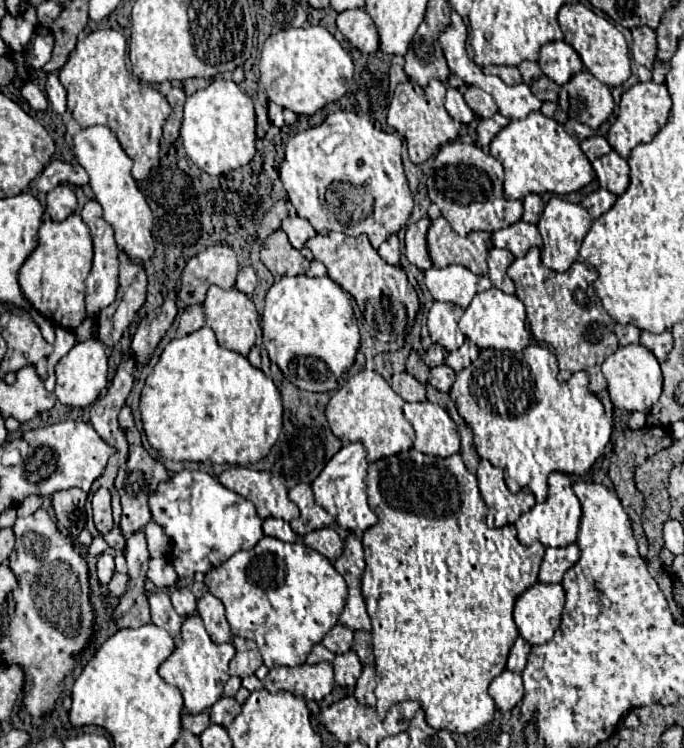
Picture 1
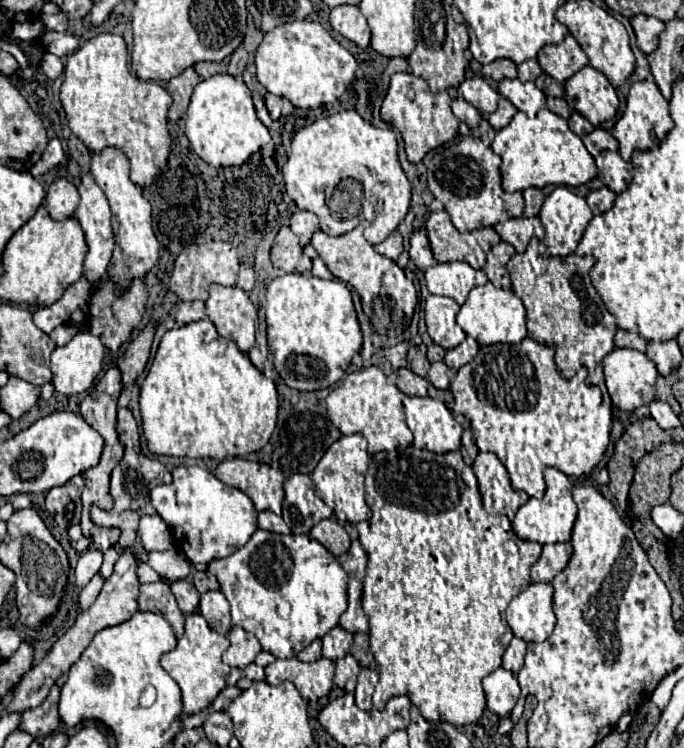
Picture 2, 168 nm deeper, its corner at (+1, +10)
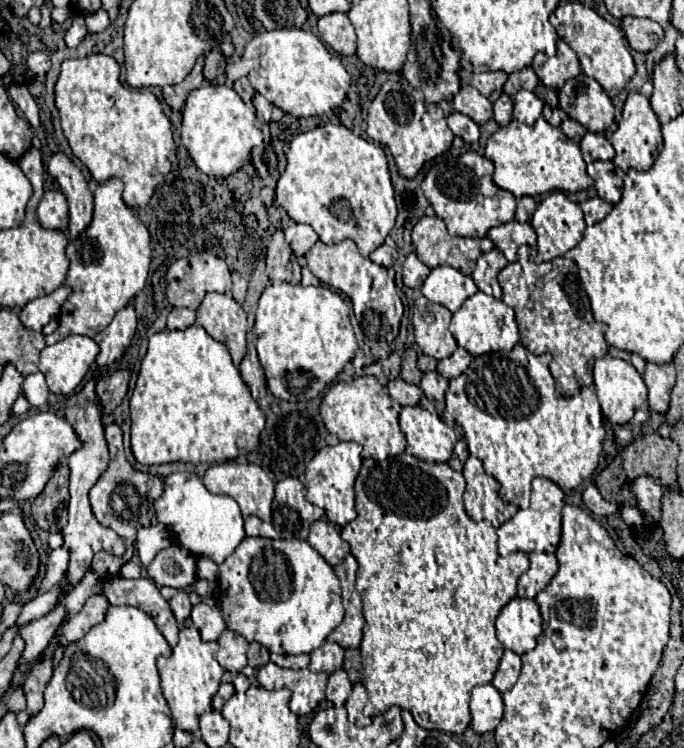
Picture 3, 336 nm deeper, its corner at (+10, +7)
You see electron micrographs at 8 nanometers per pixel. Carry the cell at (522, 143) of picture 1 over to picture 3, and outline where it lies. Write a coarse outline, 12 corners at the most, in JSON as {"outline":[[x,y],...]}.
{"outline":[[538,118],[486,142],[516,198],[592,186],[580,148]]}

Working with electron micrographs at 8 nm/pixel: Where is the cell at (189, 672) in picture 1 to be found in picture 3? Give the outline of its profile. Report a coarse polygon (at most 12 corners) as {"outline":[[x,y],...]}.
{"outline":[[194,626],[158,658],[176,728],[198,732],[222,678]]}

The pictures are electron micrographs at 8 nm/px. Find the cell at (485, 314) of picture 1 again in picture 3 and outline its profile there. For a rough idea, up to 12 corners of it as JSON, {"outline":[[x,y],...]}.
{"outline":[[484,292],[452,314],[472,356],[518,344],[514,310]]}

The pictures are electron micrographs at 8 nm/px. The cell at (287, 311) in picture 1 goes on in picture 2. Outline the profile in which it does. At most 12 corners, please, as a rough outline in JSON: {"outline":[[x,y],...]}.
{"outline":[[289,273],[267,287],[287,387],[333,387],[363,345],[349,287]]}

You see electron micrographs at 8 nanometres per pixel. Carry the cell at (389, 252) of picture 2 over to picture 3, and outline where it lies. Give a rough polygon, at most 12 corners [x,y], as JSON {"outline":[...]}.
{"outline":[[390,240],[370,254],[370,260],[392,266],[398,258],[396,246]]}

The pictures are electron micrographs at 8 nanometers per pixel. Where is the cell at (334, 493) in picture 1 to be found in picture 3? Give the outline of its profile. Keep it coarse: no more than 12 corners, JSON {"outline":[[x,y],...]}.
{"outline":[[324,446],[306,466],[308,502],[328,522],[356,518],[362,448]]}

